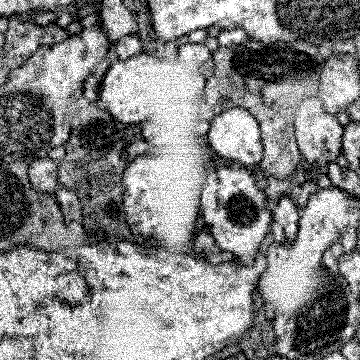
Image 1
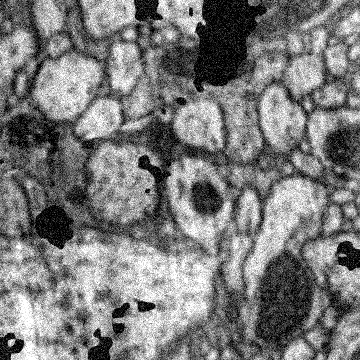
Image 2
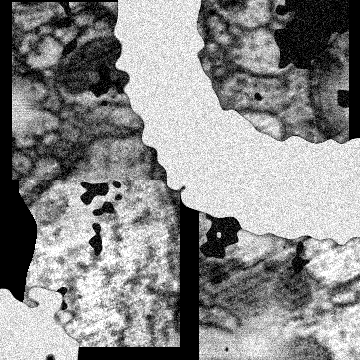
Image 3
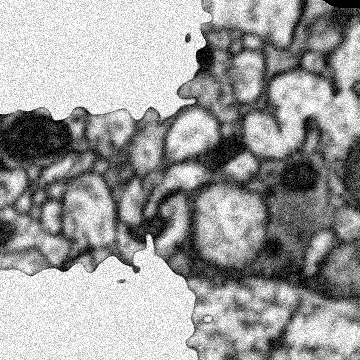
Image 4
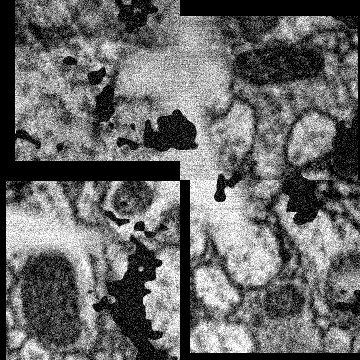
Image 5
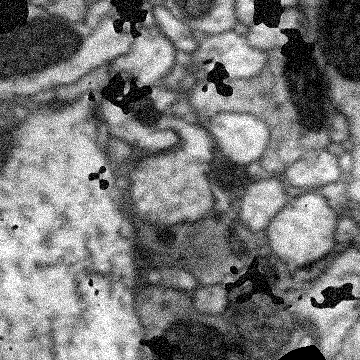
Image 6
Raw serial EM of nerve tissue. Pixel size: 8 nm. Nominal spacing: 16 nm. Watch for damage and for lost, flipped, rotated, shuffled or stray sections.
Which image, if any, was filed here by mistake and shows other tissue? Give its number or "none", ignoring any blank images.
none

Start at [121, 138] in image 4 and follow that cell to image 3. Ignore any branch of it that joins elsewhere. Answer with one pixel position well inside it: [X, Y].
[261, 51]

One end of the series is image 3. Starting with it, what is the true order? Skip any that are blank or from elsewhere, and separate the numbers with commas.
3, 2, 1, 6, 5, 4

